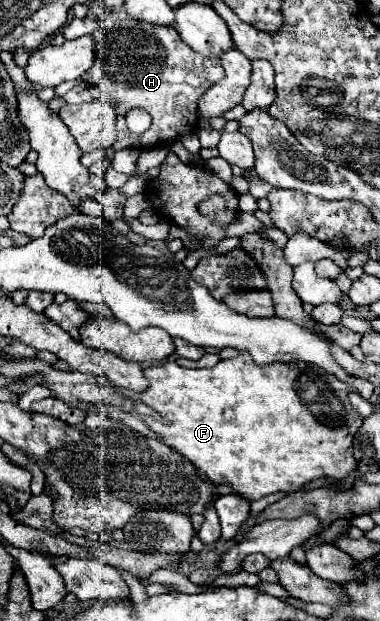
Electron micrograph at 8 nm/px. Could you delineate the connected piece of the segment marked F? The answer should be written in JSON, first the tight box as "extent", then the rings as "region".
{"extent":[137,353,361,501],"region":[[[249,353],[219,361],[211,369],[187,369],[175,361],[165,361],[145,369],[145,377],[151,385],[145,393],[137,395],[137,399],[167,419],[167,427],[155,427],[167,445],[175,447],[217,485],[225,483],[247,501],[257,501],[271,493],[299,491],[315,479],[345,479],[357,467],[353,457],[353,431],[361,427],[361,417],[349,403],[353,387],[345,385],[345,393],[333,389],[341,399],[341,413],[313,415],[297,393],[301,375],[303,371],[297,363],[271,363],[259,367]]]}

